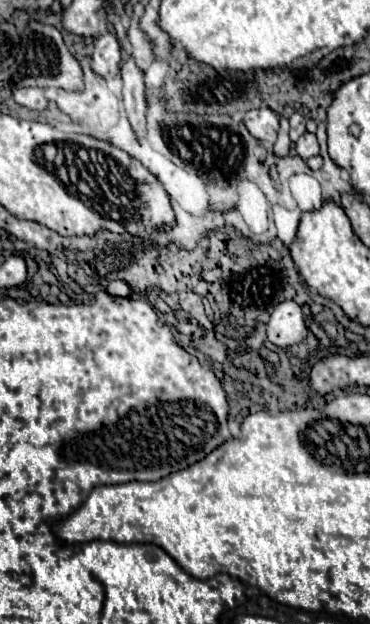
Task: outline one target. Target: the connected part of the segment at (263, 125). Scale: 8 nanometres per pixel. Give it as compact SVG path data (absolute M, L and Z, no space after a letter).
M262 106L262 108L254 108L254 110L248 110L244 114L244 124L248 128L248 132L266 142L266 144L274 144L276 142L276 134L280 130L280 118L278 114L268 108L268 106Z

